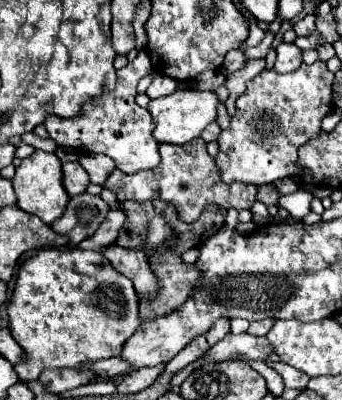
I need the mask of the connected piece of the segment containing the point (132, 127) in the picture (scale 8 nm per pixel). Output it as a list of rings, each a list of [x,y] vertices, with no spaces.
[[[139,52],[133,62],[119,70],[119,80],[115,90],[105,90],[105,96],[95,98],[83,106],[83,110],[73,118],[47,116],[45,128],[49,136],[61,148],[75,148],[93,154],[105,154],[115,160],[117,168],[125,174],[135,174],[139,170],[153,170],[159,164],[159,144],[153,138],[153,122],[149,110],[135,104],[137,82],[151,72],[151,60],[147,52]]]

